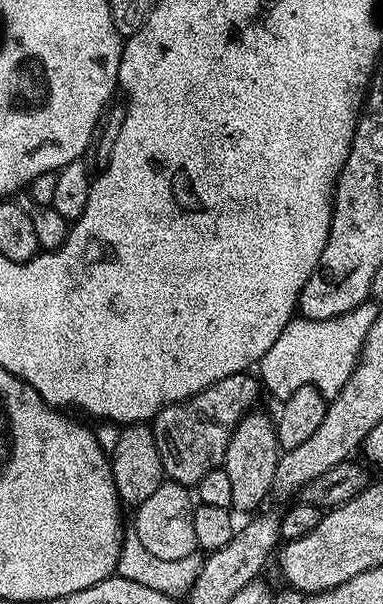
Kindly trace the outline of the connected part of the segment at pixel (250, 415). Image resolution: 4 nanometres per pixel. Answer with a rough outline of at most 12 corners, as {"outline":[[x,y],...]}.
{"outline":[[248,411],[233,429],[222,471],[236,512],[272,494],[281,448],[276,420]]}

